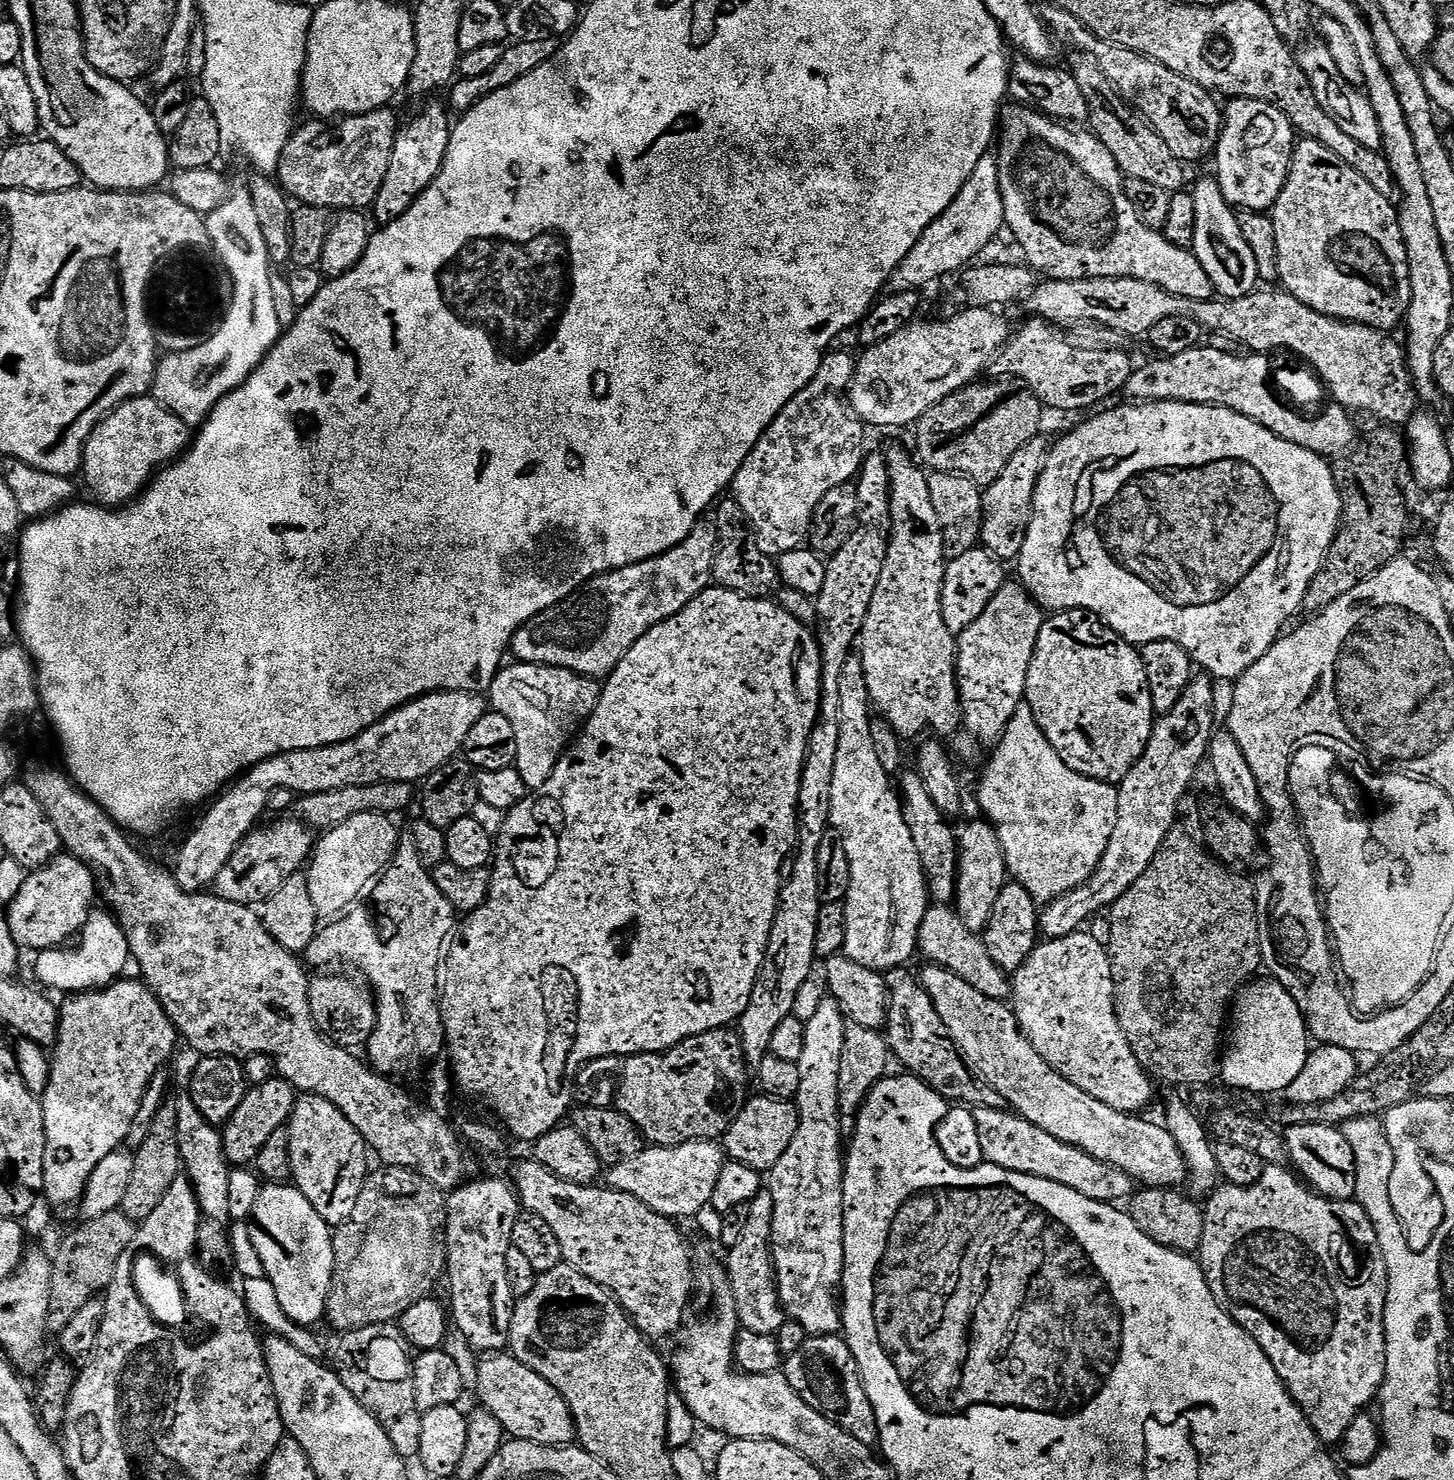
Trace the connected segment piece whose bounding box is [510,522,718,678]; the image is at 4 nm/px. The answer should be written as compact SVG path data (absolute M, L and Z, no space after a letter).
M701 522L678 546L634 566L619 568L587 580L573 596L556 604L550 610L538 614L528 624L523 624L512 639L511 655L522 664L541 664L551 668L565 668L579 676L607 678L626 658L626 654L654 626L666 622L678 614L698 594L702 594L713 583L712 571L716 557L718 533L711 523Z

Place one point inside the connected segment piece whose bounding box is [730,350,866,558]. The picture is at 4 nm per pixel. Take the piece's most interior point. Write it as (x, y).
(816, 444)

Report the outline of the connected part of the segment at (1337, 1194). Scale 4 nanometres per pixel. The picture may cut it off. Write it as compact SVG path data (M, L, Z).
M1294 1124L1283 1133L1284 1145L1288 1147L1288 1158L1301 1180L1313 1192L1325 1196L1327 1200L1351 1200L1356 1195L1356 1163L1354 1150L1346 1142L1343 1131L1330 1124Z

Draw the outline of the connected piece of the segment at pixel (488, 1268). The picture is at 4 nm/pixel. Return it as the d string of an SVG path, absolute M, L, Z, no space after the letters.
M480 1180L457 1188L447 1197L448 1263L446 1284L452 1295L450 1320L464 1340L480 1354L500 1354L508 1348L514 1301L506 1279L506 1254L512 1249L514 1222L522 1211L515 1187L504 1180Z

